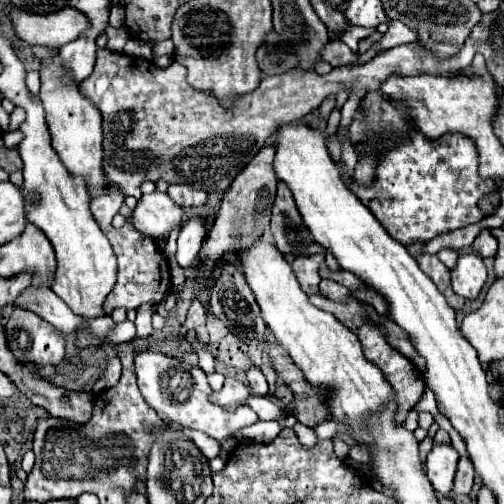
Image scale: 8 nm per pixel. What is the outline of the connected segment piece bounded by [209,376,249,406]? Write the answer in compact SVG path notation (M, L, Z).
M227 376L225 378L225 384L219 392L211 392L209 400L213 404L219 404L219 406L227 406L227 404L235 404L235 402L241 402L249 396L249 388L245 384L241 384L239 380Z

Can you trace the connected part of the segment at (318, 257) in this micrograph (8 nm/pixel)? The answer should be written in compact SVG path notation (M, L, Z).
M311 254L311 256L301 256L297 258L291 268L295 272L296 278L302 288L307 294L315 294L319 292L319 264L323 262L323 254Z

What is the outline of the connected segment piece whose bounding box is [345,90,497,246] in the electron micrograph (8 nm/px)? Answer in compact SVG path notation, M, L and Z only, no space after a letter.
M379 90L367 92L349 124L347 136L353 146L361 144L363 148L363 142L367 146L367 140L369 144L375 144L379 164L373 184L355 184L353 176L345 176L351 180L353 194L359 200L369 200L369 210L399 244L409 246L413 242L427 242L455 228L481 222L487 216L477 204L483 196L497 192L497 186L493 178L479 176L479 152L471 138L463 134L447 134L435 140L423 136L423 132L419 132L419 128Z

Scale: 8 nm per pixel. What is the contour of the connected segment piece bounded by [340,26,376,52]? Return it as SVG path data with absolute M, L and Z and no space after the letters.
M350 26L347 30L343 31L340 34L340 38L342 39L351 50L354 52L357 50L357 42L361 39L364 39L370 35L372 35L376 31L376 28L366 28L361 26Z

